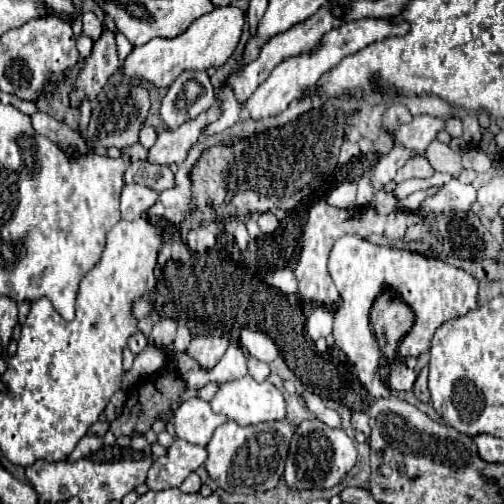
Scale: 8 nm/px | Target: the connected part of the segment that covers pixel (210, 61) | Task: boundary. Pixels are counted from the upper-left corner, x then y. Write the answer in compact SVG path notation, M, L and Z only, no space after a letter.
M235 5L215 7L211 13L195 19L189 25L189 29L177 37L151 39L149 43L135 47L133 53L125 59L123 73L127 77L149 81L155 87L169 87L187 69L193 69L193 71L205 71L209 67L217 69L231 59L243 35L243 25L245 25L245 11L241 7L235 7Z

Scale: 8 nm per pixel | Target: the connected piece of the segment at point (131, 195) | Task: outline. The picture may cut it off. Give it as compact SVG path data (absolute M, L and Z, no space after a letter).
M127 185L121 193L121 217L125 221L139 219L155 201L157 195L153 189L143 185Z

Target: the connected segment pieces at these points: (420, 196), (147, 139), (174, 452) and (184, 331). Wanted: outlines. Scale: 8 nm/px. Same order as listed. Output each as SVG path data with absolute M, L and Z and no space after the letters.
M439 187L421 189L421 191L413 193L413 195L409 195L407 199L403 199L403 201L401 201L401 209L403 209L403 211L417 211L417 209L421 207L421 203L425 201L425 197L431 197L431 195L435 195L437 191L439 191Z
M143 125L141 135L139 135L139 143L141 143L145 149L151 149L155 141L157 141L157 133L155 133L155 129L149 127L149 125Z
M175 439L165 455L157 457L147 473L145 485L151 491L179 487L183 479L205 463L205 449Z
M181 325L181 327L177 329L177 335L175 335L175 341L173 341L173 347L175 347L177 353L185 353L187 347L189 347L189 343L191 343L191 333L189 333L189 329L187 329L185 325Z

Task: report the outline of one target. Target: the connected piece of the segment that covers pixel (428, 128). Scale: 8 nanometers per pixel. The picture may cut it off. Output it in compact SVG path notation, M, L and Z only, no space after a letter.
M419 115L413 117L411 123L399 125L397 131L393 133L395 145L401 145L409 151L413 151L415 157L425 155L427 145L437 137L437 133L445 129L445 121L433 115Z

